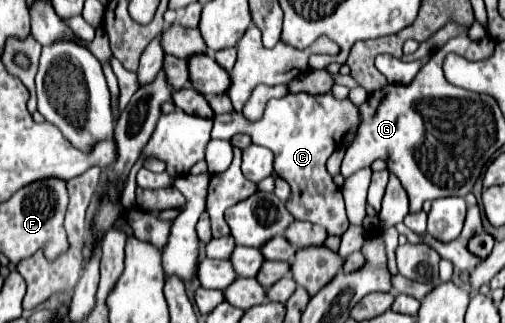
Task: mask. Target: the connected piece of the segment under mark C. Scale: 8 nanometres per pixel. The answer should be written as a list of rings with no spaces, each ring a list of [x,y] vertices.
[[[289,93],[281,99],[271,99],[259,121],[247,121],[243,113],[237,111],[215,115],[211,137],[229,141],[233,135],[245,133],[255,145],[271,149],[275,155],[275,173],[281,179],[285,179],[291,187],[287,211],[299,221],[321,225],[327,231],[327,235],[343,235],[349,227],[349,221],[341,188],[335,187],[335,183],[323,183],[323,169],[349,127],[359,127],[359,111],[349,99],[339,101],[331,93]]]

